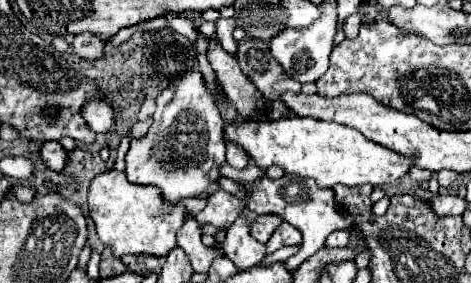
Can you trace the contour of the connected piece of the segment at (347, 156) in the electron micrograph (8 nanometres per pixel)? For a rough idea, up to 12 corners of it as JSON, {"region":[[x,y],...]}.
{"region":[[289,116],[237,122],[225,142],[265,170],[383,186],[415,166],[355,128]]}

